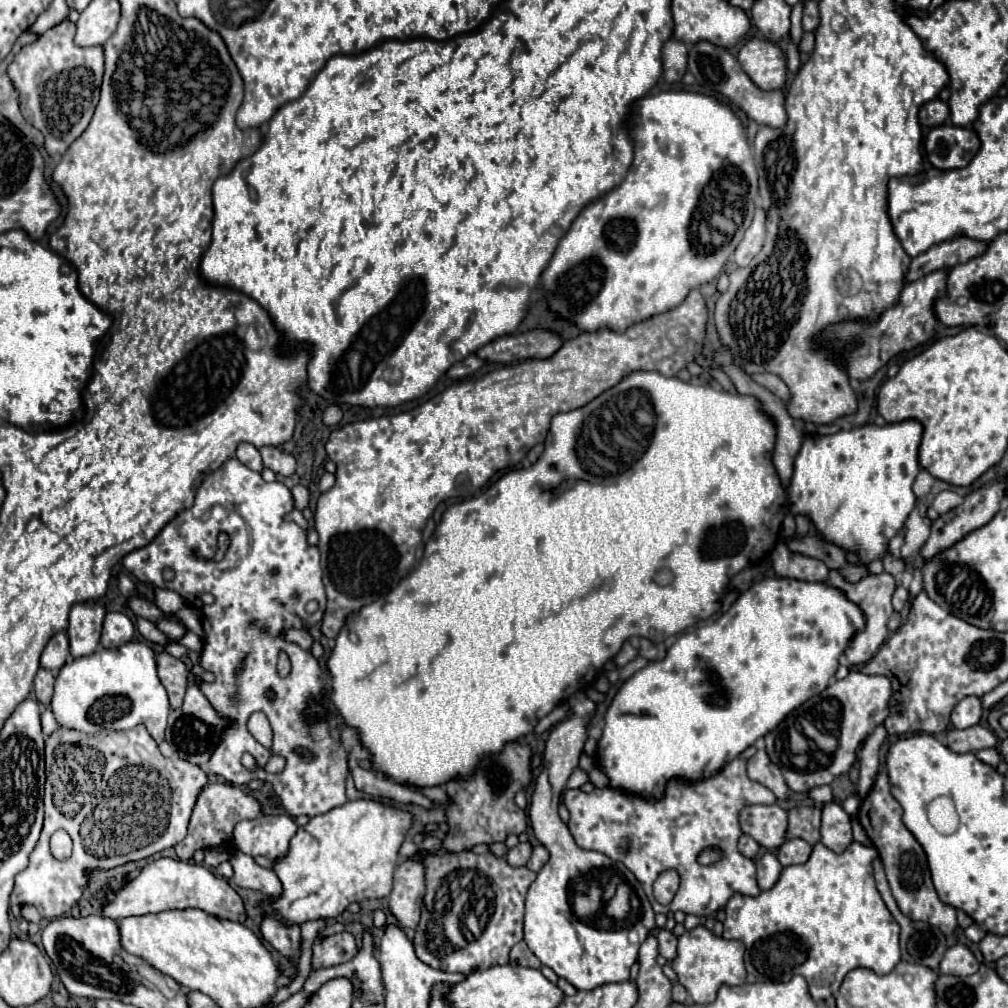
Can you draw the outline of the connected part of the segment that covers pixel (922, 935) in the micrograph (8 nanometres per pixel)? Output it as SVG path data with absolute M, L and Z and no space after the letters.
M879 858L873 862L873 868L875 868L877 890L881 892L883 902L887 904L887 908L891 910L891 914L895 916L895 920L901 926L901 956L903 956L903 960L911 962L911 964L927 966L937 972L939 962L947 950L945 934L939 928L931 928L927 922L915 922L907 916L903 916L891 896L889 884L885 880L883 864Z

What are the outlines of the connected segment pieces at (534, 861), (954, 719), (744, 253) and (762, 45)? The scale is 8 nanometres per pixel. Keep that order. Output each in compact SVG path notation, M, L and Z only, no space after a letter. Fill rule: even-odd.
M539 844L539 846L533 848L533 854L531 854L531 860L527 862L527 868L531 868L533 872L539 872L545 866L547 860L549 860L549 852L547 852L545 846Z
M967 696L967 698L963 698L963 700L955 706L955 710L953 710L953 714L951 714L951 724L953 724L955 728L961 728L961 730L963 730L963 728L975 726L975 724L979 722L981 714L983 714L981 698L977 698L977 696Z
M759 208L759 212L755 212L755 218L751 222L751 226L747 228L743 240L739 242L737 250L735 250L735 262L737 266L747 266L751 262L751 258L761 250L765 240L765 212L763 208Z
M751 38L737 54L741 68L763 90L777 90L785 84L785 56L781 48L769 40Z

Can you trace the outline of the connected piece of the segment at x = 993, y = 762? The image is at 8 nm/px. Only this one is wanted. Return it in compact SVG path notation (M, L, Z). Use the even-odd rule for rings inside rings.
M987 748L987 750L977 750L975 752L975 756L979 758L979 760L983 760L985 764L989 764L989 766L997 766L999 764L999 760L1001 760L1001 756L999 756L999 752L995 750L995 748Z

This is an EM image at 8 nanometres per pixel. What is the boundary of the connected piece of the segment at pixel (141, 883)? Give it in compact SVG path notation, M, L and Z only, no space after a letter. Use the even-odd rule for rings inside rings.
M159 858L149 862L137 878L131 878L125 886L121 886L117 898L103 908L103 914L119 920L125 916L141 916L141 914L155 914L163 910L183 910L183 908L201 908L217 918L241 922L247 920L247 910L241 896L229 886L229 882L221 876L215 876L203 864L191 864L173 858Z

